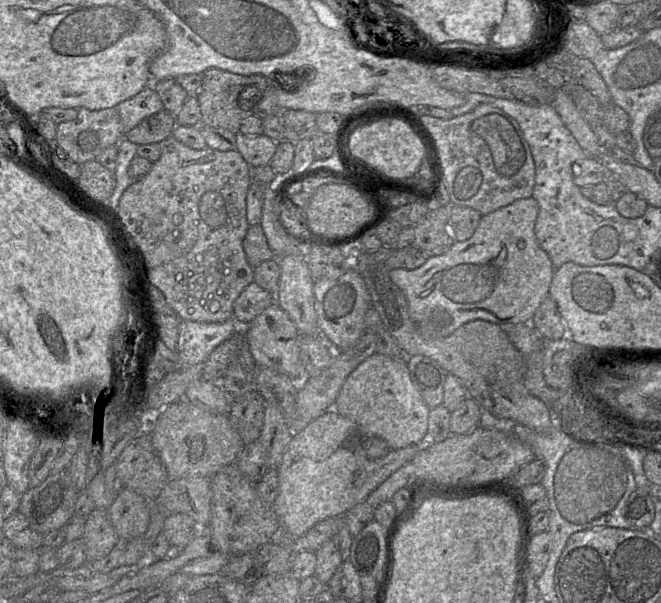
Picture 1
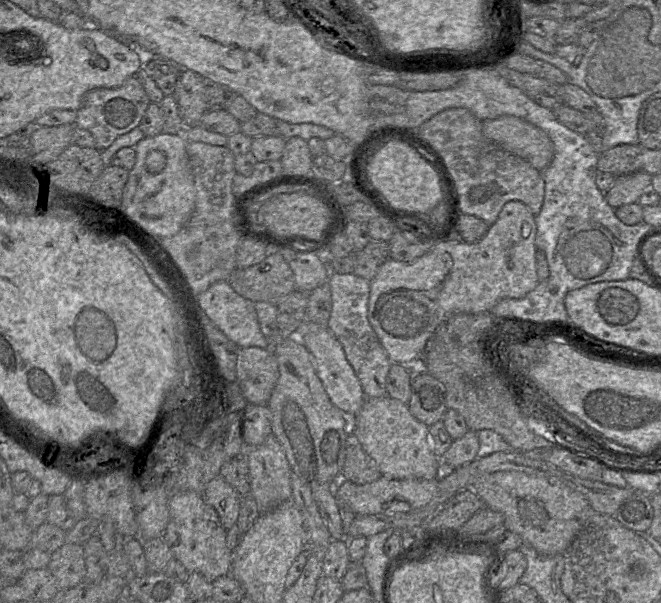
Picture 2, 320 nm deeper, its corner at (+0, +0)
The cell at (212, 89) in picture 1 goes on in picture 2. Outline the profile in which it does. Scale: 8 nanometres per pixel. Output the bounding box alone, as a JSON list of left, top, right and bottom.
[172,69,208,127]

